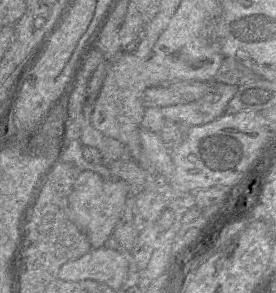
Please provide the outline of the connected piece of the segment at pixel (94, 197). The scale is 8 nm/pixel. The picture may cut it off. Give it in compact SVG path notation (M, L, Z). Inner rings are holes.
M81 171L68 198L68 217L89 238L92 248L103 247L120 221L133 188L120 179L104 179L93 171Z

